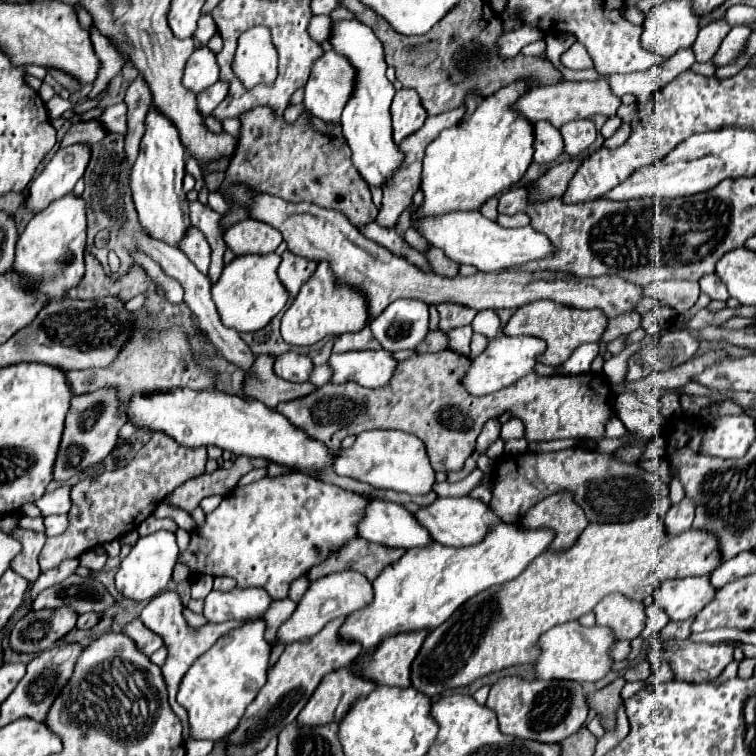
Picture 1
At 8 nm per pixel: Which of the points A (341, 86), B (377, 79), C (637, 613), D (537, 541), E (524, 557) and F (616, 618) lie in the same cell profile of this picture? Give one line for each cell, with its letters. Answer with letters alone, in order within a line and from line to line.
A
B
C F
D E

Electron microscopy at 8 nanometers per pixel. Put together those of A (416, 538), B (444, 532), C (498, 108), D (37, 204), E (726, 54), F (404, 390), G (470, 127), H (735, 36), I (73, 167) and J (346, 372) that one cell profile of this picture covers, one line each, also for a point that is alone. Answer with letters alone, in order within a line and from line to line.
A
B
C G
D I
E H
F
J

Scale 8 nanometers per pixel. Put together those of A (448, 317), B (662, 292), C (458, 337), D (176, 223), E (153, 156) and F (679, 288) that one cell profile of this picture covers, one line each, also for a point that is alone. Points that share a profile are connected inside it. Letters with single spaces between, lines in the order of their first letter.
A
B F
C
D E

